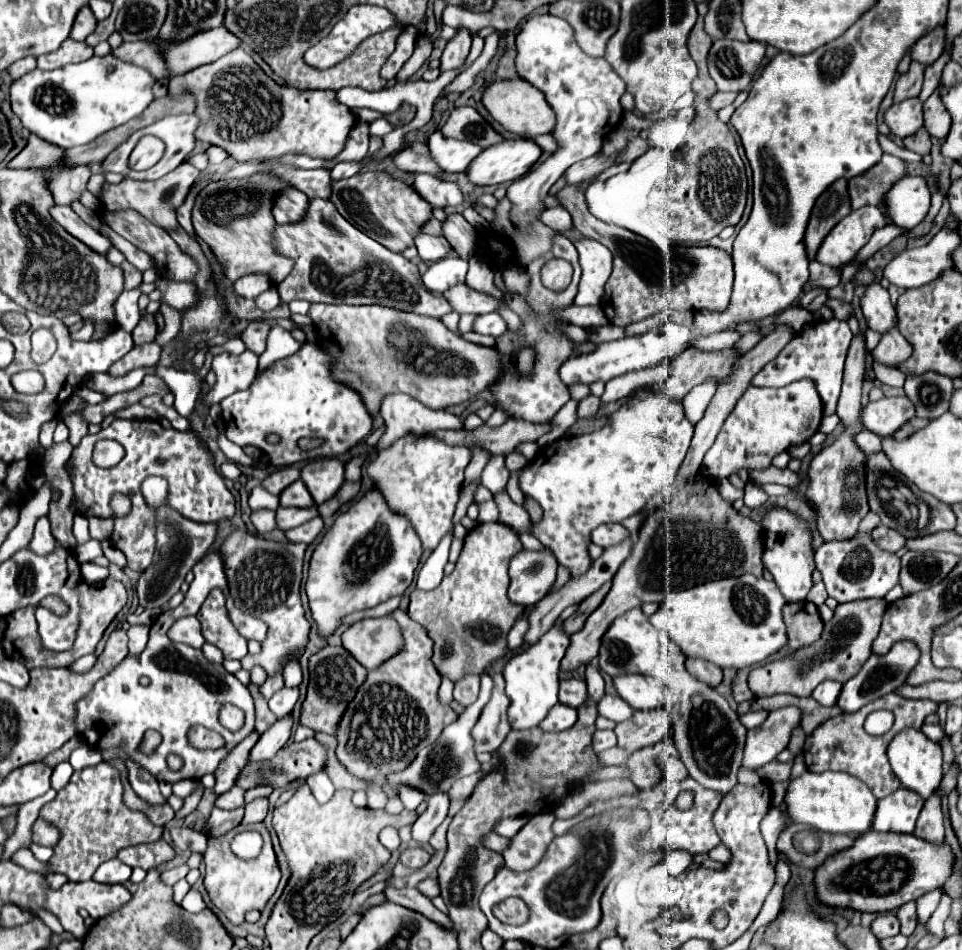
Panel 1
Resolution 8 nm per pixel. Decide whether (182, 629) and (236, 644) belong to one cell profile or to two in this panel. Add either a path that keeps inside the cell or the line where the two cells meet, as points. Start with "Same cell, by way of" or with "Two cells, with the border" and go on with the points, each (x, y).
Two cells, with the border (196, 615), (196, 617), (199, 619), (199, 622), (201, 623), (203, 638), (205, 638), (206, 643)

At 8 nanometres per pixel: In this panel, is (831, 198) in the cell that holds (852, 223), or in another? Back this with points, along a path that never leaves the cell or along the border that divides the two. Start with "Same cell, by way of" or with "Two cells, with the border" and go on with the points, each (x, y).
Two cells, with the border (814, 259), (817, 255), (818, 247), (823, 243), (827, 234), (847, 214), (850, 214), (852, 210)

